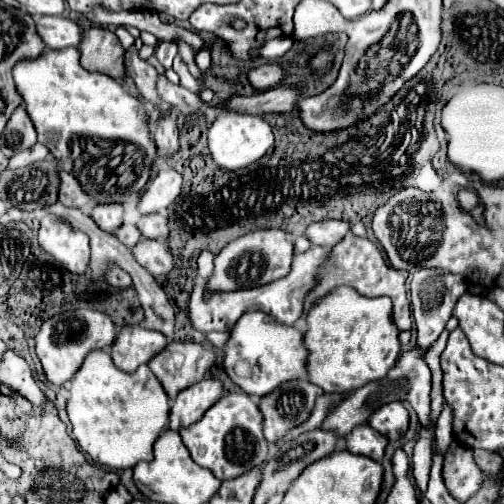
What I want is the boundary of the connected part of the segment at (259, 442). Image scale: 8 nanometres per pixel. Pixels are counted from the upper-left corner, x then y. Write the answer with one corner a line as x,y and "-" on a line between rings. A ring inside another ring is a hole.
243,391
223,395
195,425
181,429
181,439
193,461
215,473
217,479
235,479
267,461
267,441
261,431
259,405

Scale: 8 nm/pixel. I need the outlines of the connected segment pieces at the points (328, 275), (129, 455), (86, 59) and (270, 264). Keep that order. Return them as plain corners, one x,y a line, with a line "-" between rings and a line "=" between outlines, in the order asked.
347,235
343,237
337,245
333,245
333,249
327,253
327,261
323,263
323,267
319,267
317,273
317,281
315,287
305,295
303,301
303,313
307,315
307,311
315,305
317,299
325,297
327,293
331,293
335,287
339,285
349,285
353,289
357,289
361,295
367,297
379,297
379,295
387,295
393,299
393,317
397,321
397,327
401,331
409,331
413,325
411,319
411,309
409,309
409,299
407,299
407,289
405,289
405,279
399,271
395,271
393,267
389,267
381,255
381,251
375,247
373,241
369,241
367,237
355,237
355,235
=
95,351
87,355
71,381
67,413
73,423
73,437
77,445
95,463
107,465
111,469
133,469
139,461
153,461
153,443
169,423
169,397
147,365
141,365
139,373
129,375
113,365
113,359
107,351
=
91,27
85,31
83,41
79,45
81,51
81,65
87,71
101,71
117,81
125,79
125,63
121,43
117,35
103,27
=
265,229
265,231
247,233
225,245
221,253
215,257
213,273
205,283
205,299
209,299
217,291
237,291
277,281
285,277
285,273
289,273
291,261
293,261
293,245
287,241
285,231

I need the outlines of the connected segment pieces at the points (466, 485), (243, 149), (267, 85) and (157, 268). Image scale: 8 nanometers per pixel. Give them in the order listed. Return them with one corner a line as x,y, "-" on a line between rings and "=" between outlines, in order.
451,441
445,453
443,481
449,493
459,503
465,503
473,493
477,493
477,489
481,489
481,481
485,481
485,475
481,475
481,469
477,469
473,451
467,445
=
223,109
219,117
211,123
207,141
209,141
209,151
217,165
225,169
241,169
255,163
267,153
267,149
273,145
273,129
261,115
233,113
229,109
=
261,65
257,69
253,69
247,75
247,78
251,85
259,91
265,91
265,89
271,89
271,87
277,87
277,83
281,81
283,73
281,69
275,69
273,65
=
141,239
133,247
133,255
139,265
143,265
151,275
163,277
175,269
175,257
165,241

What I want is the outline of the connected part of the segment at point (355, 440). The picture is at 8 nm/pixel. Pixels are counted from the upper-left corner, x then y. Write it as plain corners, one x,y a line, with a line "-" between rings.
361,425
361,427
353,429
347,437
347,449
351,453
365,455
365,457
371,457
375,461
383,459
387,443
389,443
389,439
369,425

